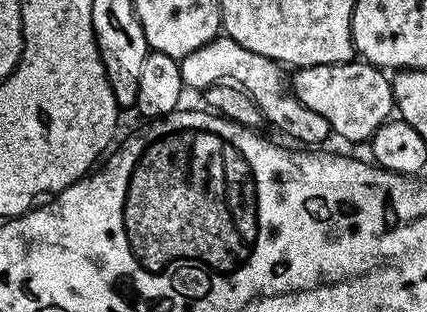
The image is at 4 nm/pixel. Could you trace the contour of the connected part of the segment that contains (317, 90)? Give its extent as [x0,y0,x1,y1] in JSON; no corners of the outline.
[289,59,395,142]

